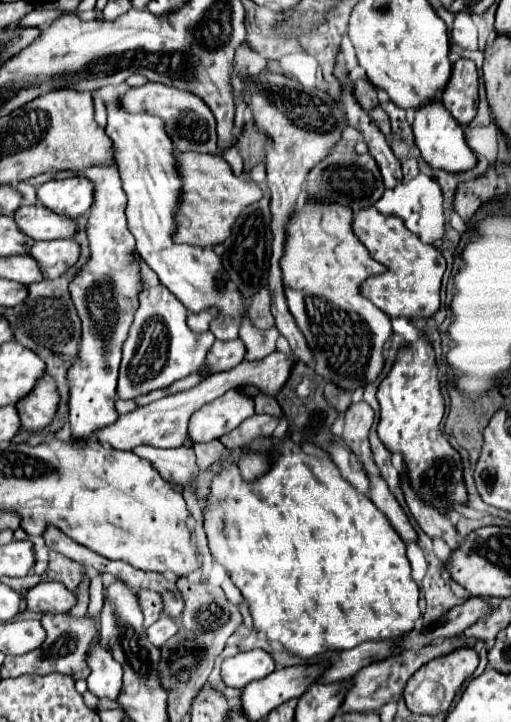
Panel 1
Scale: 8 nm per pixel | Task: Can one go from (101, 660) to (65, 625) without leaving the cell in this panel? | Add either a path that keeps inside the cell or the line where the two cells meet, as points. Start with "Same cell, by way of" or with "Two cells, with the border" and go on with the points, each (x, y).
Two cells, with the border (86, 679), (90, 674), (90, 666), (87, 661), (88, 653), (90, 653), (92, 643), (99, 637)

